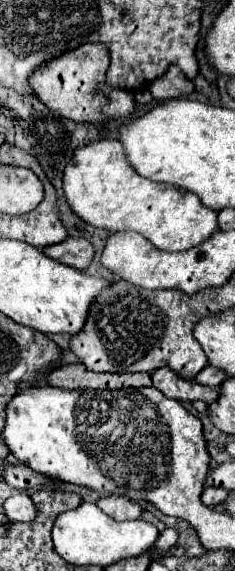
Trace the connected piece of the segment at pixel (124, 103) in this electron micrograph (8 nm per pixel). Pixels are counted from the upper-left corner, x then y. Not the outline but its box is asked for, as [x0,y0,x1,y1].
[31,44,133,122]

